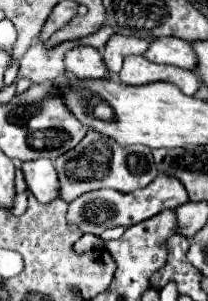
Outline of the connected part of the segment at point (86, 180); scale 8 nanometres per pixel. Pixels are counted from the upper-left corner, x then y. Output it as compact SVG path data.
M89 131L75 149L63 153L63 157L57 157L55 169L59 173L59 197L67 203L87 191L105 187L121 193L131 193L135 189L147 187L157 177L157 165L153 161L151 149L143 145L121 147L115 139L99 135L97 131Z

